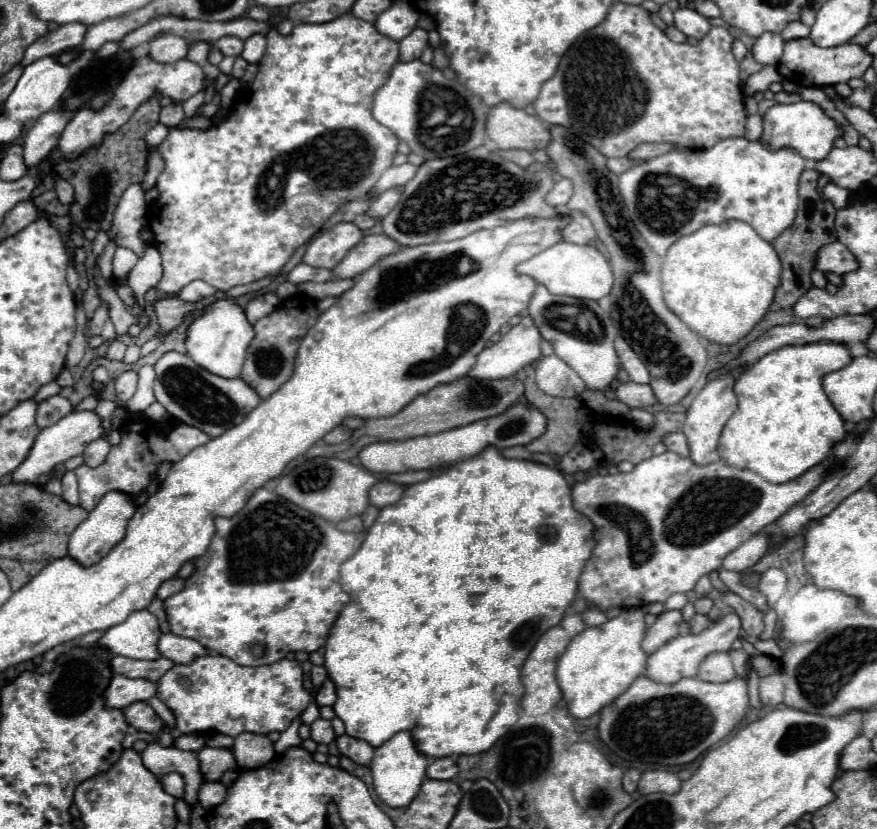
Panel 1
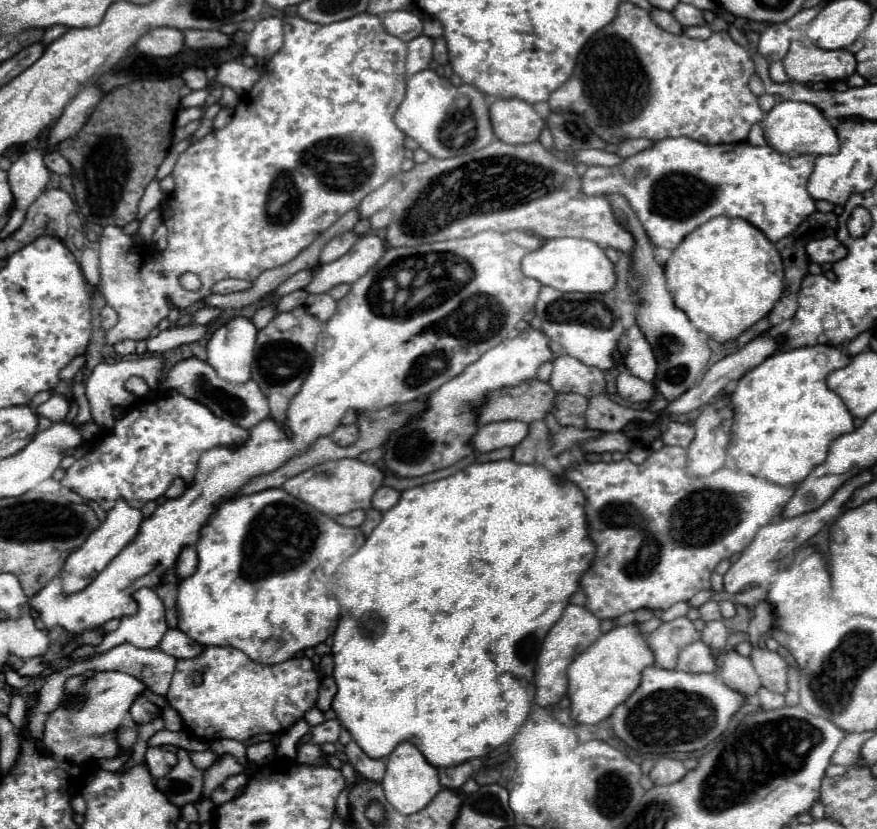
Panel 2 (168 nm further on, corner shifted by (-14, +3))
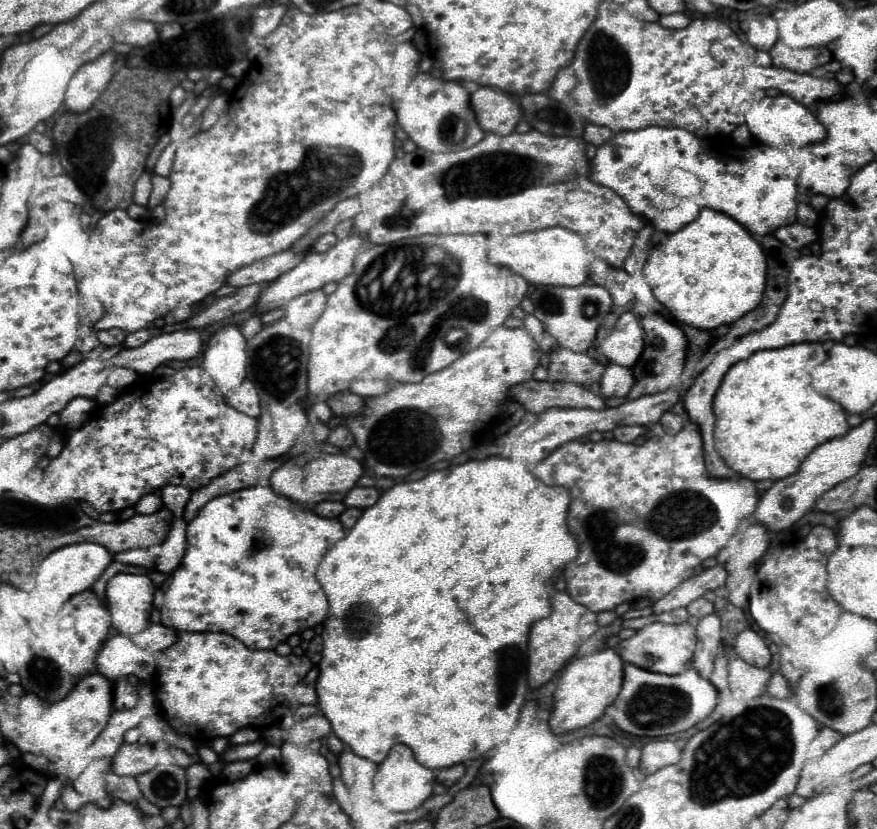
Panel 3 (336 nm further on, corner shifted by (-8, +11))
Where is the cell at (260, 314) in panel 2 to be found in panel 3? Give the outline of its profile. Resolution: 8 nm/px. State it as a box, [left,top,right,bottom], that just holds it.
[240,315,262,339]

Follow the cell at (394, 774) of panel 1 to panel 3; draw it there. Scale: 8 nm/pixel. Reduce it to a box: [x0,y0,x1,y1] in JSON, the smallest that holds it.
[374,745,436,811]

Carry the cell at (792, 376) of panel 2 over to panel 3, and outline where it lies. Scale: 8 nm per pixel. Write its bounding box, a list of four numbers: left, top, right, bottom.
[714,343,850,481]

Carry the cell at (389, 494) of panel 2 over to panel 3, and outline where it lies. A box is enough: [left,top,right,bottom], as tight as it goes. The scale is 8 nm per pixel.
[344,487,380,509]

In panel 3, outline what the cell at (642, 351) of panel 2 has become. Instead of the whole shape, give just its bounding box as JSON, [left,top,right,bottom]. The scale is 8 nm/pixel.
[600,313,644,367]

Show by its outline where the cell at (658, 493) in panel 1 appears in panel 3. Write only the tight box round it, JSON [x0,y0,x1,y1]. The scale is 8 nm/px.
[534,439,760,613]

